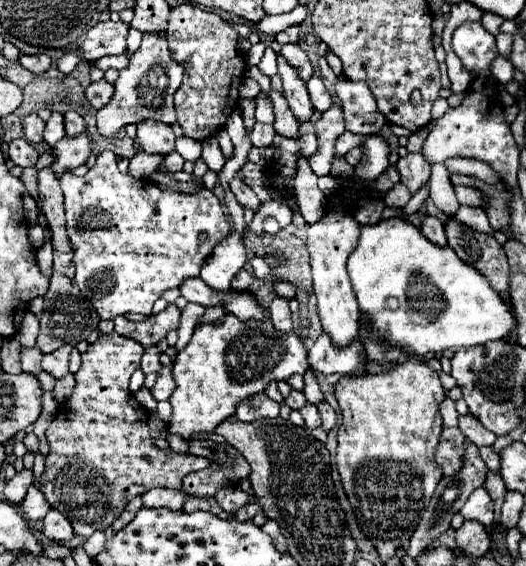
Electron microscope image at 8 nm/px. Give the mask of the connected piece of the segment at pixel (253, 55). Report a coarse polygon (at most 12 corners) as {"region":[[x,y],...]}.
{"region":[[256,43],[246,53],[248,65],[258,65],[262,61],[266,45]]}

